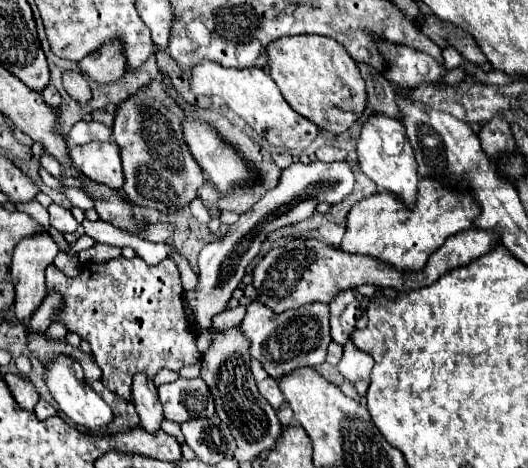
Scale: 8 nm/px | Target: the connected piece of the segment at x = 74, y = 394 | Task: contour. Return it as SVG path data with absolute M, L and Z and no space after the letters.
M57 354L53 360L49 360L45 366L45 382L47 382L47 388L51 392L51 396L55 398L55 402L59 404L59 408L73 420L77 422L83 430L87 432L95 432L97 428L105 428L111 420L113 420L113 412L111 408L105 404L105 400L95 394L91 390L91 386L85 382L83 378L83 368L81 364L67 356L67 354Z

